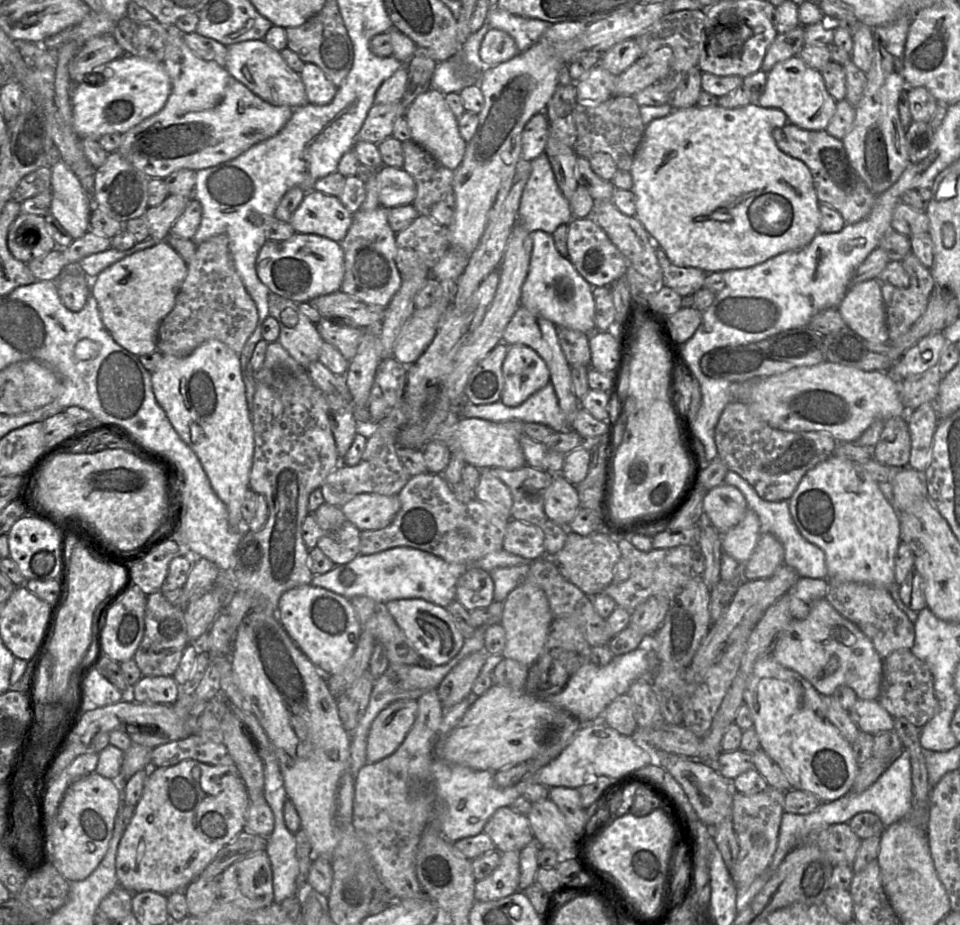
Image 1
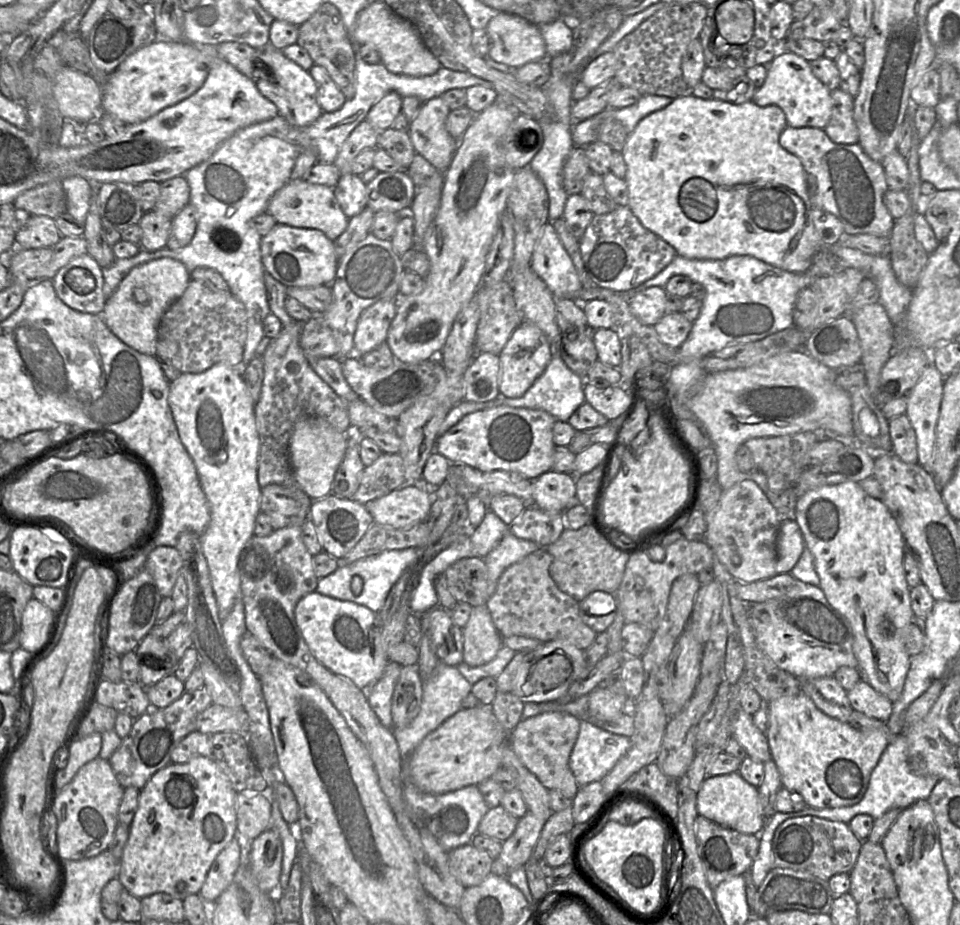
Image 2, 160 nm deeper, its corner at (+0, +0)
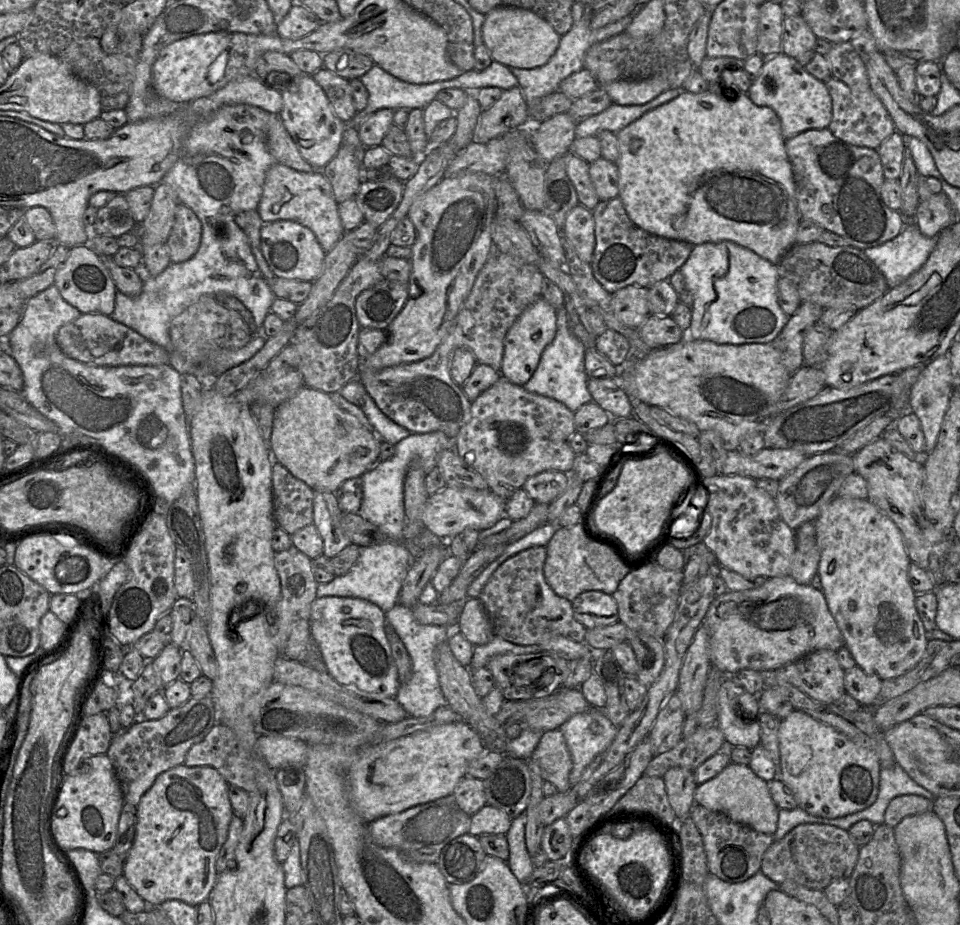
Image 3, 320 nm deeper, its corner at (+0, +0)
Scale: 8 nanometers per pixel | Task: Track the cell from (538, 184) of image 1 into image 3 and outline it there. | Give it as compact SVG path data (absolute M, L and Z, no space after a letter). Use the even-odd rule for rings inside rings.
M584 9L584 14L582 18L578 22L574 22L572 28L566 34L561 35L559 46L556 52L546 64L542 66L538 66L536 68L509 67L511 72L518 79L519 86L523 92L523 96L525 98L528 108L530 107L530 105L532 104L534 100L558 91L559 85L565 78L584 68L585 53L591 46L597 42L606 40L612 36L615 36L617 34L624 32L626 28L628 27L628 25L630 24L630 22L632 21L632 17L633 17L632 15L628 15L615 22L609 23L601 28L593 29L590 25L591 19L585 18L585 9Z

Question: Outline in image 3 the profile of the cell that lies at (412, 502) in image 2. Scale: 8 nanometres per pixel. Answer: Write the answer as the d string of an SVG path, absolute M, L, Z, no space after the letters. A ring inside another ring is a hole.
M446 486L444 489L428 496L422 521L424 528L432 534L440 539L450 539L468 528L478 531L490 528L504 515L505 500L490 489L478 490Z

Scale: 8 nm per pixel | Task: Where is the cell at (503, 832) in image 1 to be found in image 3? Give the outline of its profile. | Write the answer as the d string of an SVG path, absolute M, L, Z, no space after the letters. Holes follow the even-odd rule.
M485 805L477 813L471 816L469 833L480 837L482 835L506 835L511 828L513 819L504 811Z

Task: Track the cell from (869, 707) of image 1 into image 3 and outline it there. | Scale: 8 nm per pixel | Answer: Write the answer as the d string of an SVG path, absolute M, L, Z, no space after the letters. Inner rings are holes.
M857 665L845 671L845 692L852 696L862 707L876 707L882 687L882 680L866 673Z

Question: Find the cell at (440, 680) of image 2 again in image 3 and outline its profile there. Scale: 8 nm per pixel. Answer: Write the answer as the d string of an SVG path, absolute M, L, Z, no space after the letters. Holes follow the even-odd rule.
M400 604L394 605L390 610L384 612L384 615L403 642L412 663L411 678L400 685L395 698L404 708L408 717L428 716L439 707L447 705L439 682L435 650L439 644L447 641L452 632L451 628L420 624L413 617L411 609Z

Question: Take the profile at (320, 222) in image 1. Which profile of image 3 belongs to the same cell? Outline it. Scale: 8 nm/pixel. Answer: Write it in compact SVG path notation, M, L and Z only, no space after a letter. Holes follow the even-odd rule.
M274 163L266 172L257 212L263 224L292 220L307 227L315 234L326 253L346 233L332 187L322 171L300 172L283 164Z

